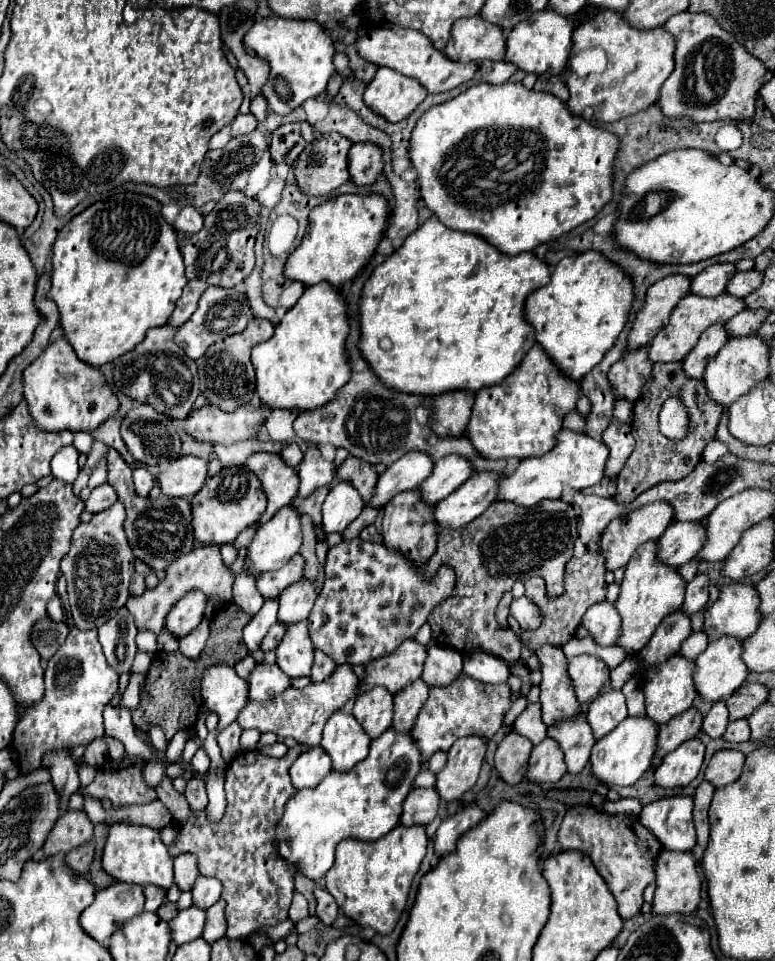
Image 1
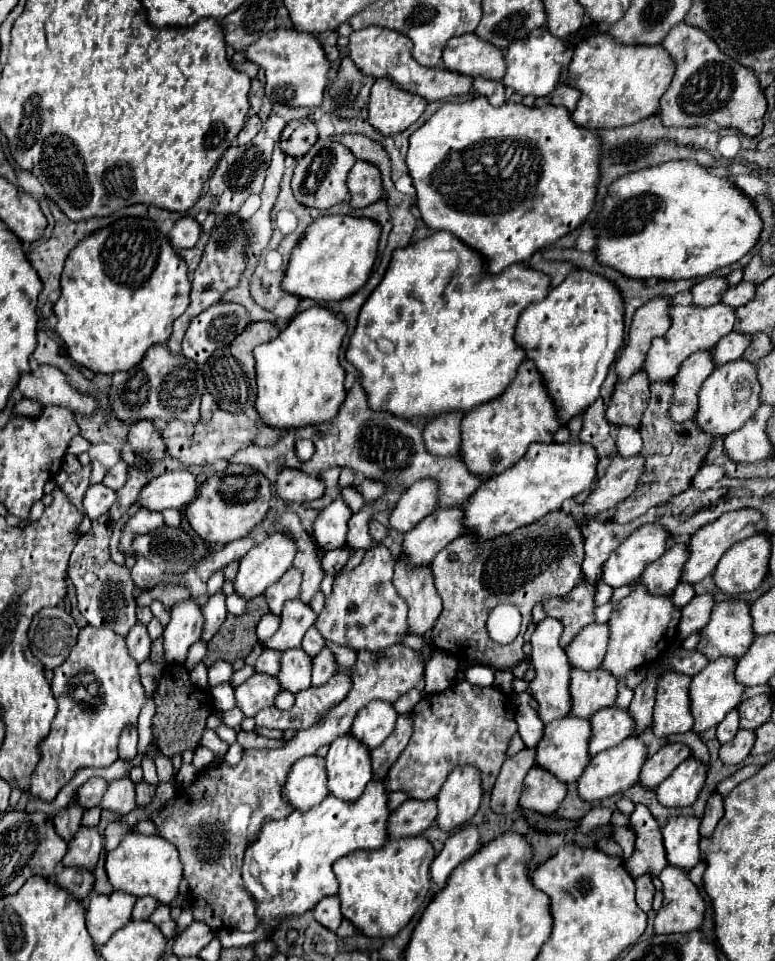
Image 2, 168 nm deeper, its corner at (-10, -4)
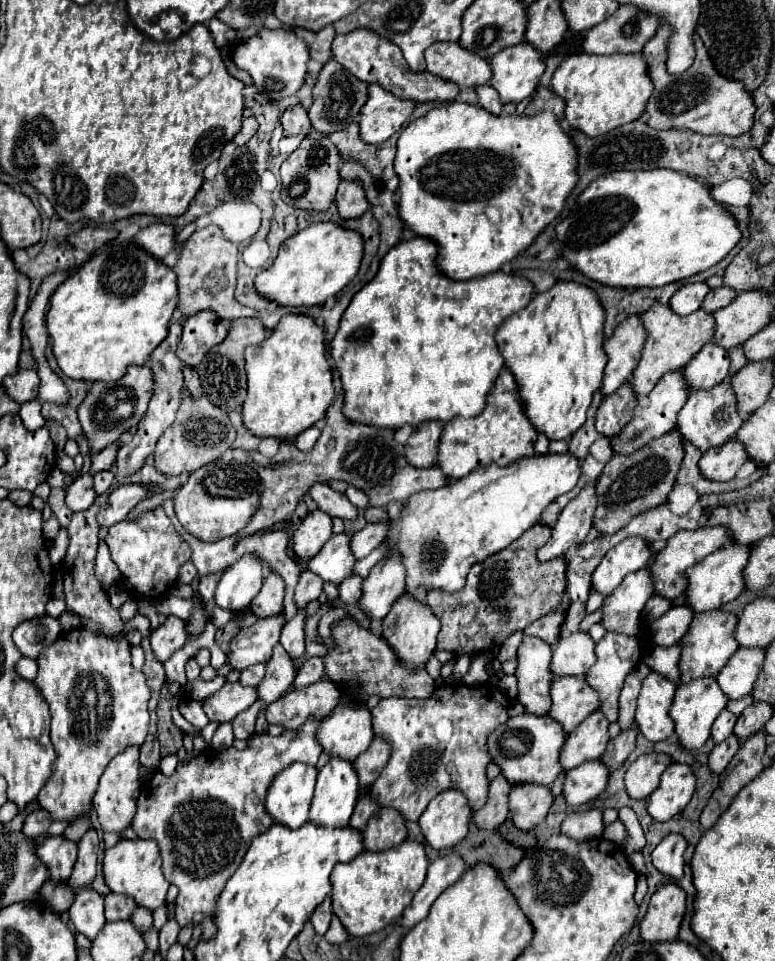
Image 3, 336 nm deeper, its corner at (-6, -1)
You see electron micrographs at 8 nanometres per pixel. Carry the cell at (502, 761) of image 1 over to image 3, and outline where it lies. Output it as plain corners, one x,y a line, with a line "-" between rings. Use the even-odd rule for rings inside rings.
496,776
490,782
490,792
488,792
488,802
484,804
484,808
480,808
478,812
472,814
472,822
478,828
484,830
496,830
508,814
508,794
510,794
510,784
506,782
504,776

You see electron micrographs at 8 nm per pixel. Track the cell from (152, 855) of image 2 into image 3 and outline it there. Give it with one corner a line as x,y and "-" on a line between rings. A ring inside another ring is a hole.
142,838
120,840
116,846
112,846
104,852
102,868
104,868
106,884
110,886
110,890
114,894
132,896
136,906
142,906
148,910
156,910
156,908
164,906
170,884
166,882
166,878
162,874
162,858
160,858
158,844
154,844
154,840
142,840

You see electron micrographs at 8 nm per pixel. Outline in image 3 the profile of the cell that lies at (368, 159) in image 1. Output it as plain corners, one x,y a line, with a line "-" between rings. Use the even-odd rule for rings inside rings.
340,182
336,192
336,206
340,218
360,218
368,210
368,202
358,182

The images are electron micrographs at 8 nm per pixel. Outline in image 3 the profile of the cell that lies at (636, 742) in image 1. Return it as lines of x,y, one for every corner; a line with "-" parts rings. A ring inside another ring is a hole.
600,760
584,762
582,766
566,772
562,794
568,806
580,806
594,800
608,784
608,768

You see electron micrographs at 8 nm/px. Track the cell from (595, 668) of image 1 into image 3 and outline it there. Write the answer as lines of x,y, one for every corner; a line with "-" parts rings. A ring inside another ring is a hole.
566,676
552,682
550,688
552,706
548,716
562,724
562,728
572,732
588,714
598,710
598,692
594,692
582,678

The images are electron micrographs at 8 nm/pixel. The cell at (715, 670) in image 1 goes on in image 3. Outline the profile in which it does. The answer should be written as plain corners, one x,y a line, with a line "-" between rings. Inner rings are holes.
698,678
688,684
680,684
674,696
674,702
670,706
670,718
676,724
676,736
678,742
688,750
698,750
704,746
704,742
710,738
710,728
718,714
726,708
728,698
724,698
716,678

